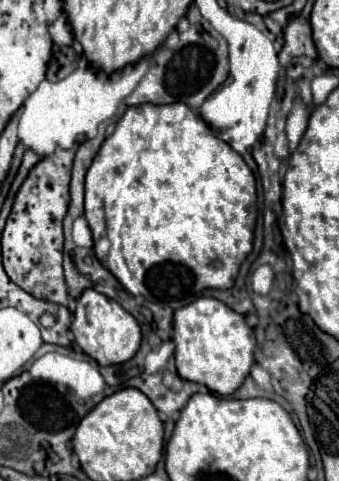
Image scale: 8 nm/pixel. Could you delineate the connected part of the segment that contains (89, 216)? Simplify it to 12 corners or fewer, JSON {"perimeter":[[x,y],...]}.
{"perimeter":[[185,103],[135,105],[85,177],[103,267],[229,289],[255,177]]}

